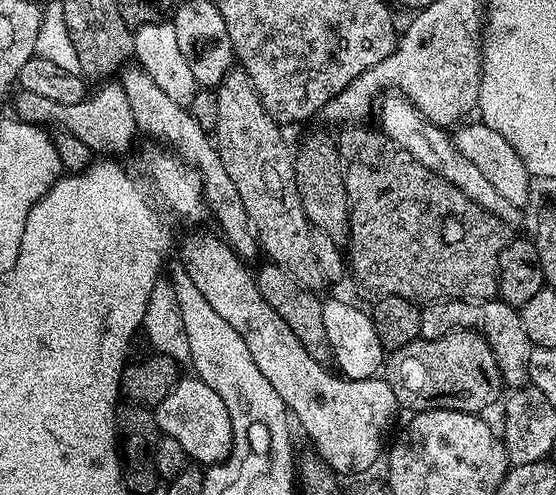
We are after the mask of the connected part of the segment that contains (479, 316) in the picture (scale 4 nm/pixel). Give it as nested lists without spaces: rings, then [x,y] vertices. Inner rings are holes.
[[[499,298],[473,302],[470,300],[437,300],[428,302],[420,308],[420,339],[437,340],[447,332],[458,328],[466,328],[479,332],[486,338],[498,362],[498,370],[502,374],[505,385],[515,390],[529,383],[528,363],[530,350],[534,347],[526,338],[526,330],[522,330],[522,318],[519,311],[510,307]]]

